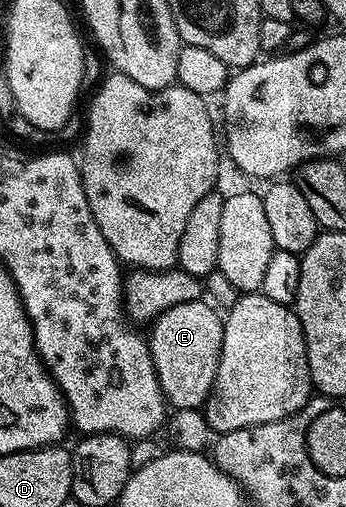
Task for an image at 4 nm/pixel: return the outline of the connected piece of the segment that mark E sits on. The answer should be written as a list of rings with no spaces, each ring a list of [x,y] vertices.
[[[205,300],[175,304],[154,318],[151,328],[147,341],[166,403],[177,410],[204,407],[213,390],[223,348],[225,323],[217,306]]]

